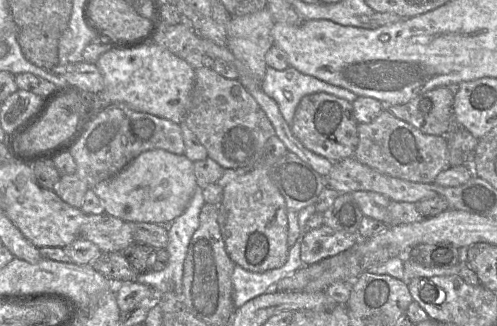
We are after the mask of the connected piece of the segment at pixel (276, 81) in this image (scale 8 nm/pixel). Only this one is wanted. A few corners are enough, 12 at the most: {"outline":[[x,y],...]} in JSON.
{"outline":[[267,66],[262,89],[277,102],[292,127],[307,94],[326,92],[350,103],[346,88],[303,74],[291,66]]}

